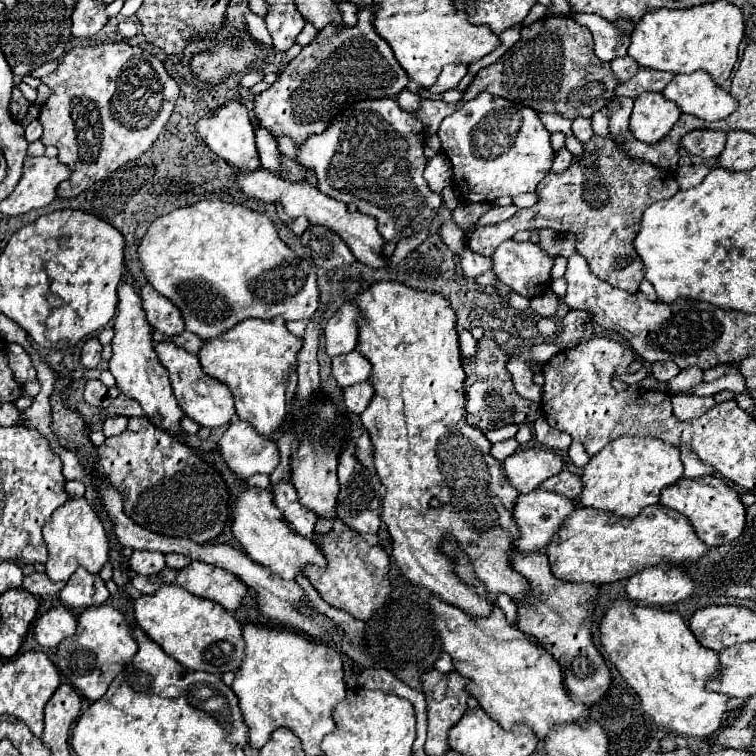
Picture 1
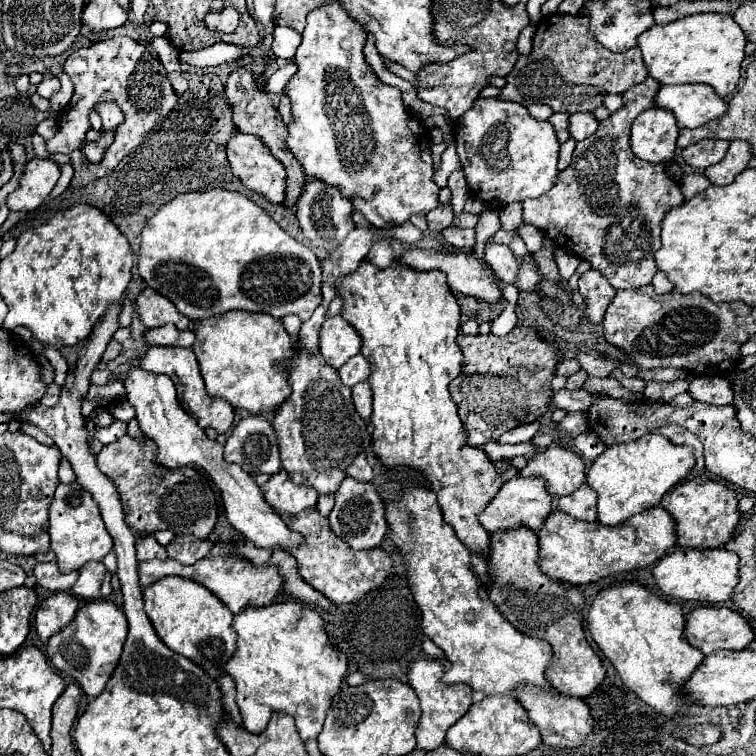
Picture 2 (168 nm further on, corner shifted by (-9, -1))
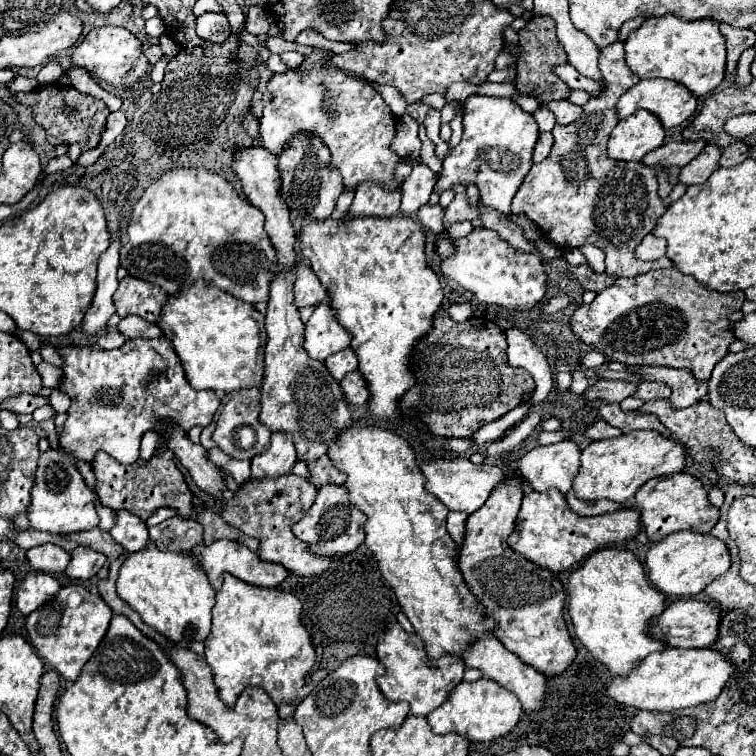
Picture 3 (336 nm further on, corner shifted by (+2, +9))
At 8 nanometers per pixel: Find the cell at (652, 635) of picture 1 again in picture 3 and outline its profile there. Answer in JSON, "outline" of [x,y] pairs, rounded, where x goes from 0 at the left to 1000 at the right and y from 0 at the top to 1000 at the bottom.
{"outline":[[[799,725],[786,730],[751,765],[751,810],[767,849],[812,894],[828,897],[857,865],[886,857],[857,839],[860,820],[881,804],[881,788],[852,759],[844,738],[831,728]]]}

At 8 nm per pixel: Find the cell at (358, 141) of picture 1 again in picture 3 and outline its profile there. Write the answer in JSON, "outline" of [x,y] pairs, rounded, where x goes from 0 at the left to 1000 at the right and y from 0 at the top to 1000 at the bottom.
{"outline":[[[415,63],[415,69],[402,77],[397,87],[376,98],[362,98],[354,108],[360,135],[349,143],[349,153],[344,156],[349,196],[368,206],[392,177],[415,177],[426,183],[437,198],[439,220],[452,228],[458,251],[471,254],[484,238],[495,238],[511,251],[524,251],[532,241],[524,235],[524,222],[534,209],[516,196],[524,180],[524,153],[519,146],[492,111],[471,106],[437,85],[439,71],[434,66]]]}

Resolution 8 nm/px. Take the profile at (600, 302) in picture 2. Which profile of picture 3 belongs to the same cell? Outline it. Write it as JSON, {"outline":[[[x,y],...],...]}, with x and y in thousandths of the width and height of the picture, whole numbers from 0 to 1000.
{"outline":[[[775,323],[767,328],[767,333],[775,339],[775,349],[783,354],[786,362],[799,360],[799,333],[783,323]]]}

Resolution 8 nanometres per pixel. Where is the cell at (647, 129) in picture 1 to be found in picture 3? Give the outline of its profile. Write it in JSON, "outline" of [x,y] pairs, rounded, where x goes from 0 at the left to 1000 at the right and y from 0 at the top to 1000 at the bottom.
{"outline":[[[841,146],[836,153],[820,159],[807,177],[804,204],[815,212],[849,212],[857,201],[878,190],[878,167],[868,151]]]}

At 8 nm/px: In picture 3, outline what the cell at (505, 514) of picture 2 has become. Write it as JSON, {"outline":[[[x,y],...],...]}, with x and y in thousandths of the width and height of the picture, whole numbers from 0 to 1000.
{"outline":[[[582,606],[574,611],[563,611],[556,616],[563,632],[563,646],[571,648],[571,653],[593,672],[593,675],[608,675],[616,680],[627,680],[632,672],[640,669],[651,648],[667,638],[672,630],[664,619],[651,614],[624,614],[614,606]]]}

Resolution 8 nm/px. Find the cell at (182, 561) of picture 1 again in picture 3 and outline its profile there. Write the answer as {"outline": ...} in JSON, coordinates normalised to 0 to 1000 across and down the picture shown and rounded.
{"outline":[[[230,683],[198,698],[198,712],[212,728],[254,728],[254,722],[269,717],[269,697],[254,685],[241,688]]]}

